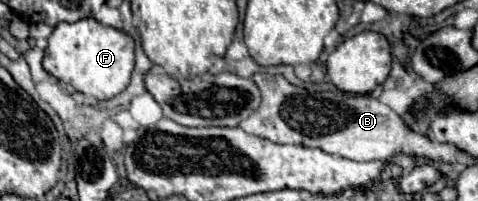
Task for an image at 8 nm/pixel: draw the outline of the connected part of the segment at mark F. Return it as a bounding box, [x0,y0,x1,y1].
[44,16,134,100]

